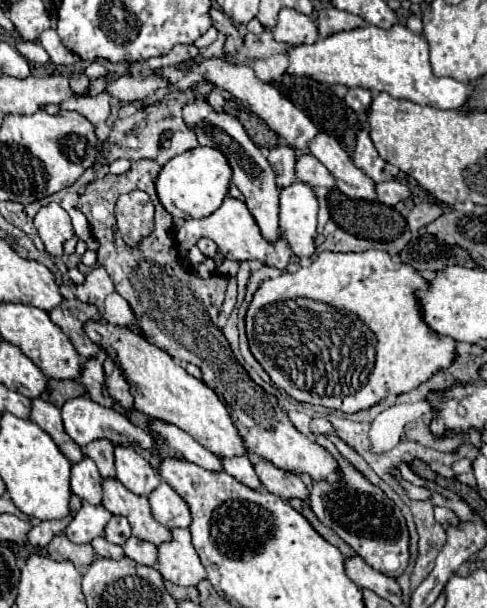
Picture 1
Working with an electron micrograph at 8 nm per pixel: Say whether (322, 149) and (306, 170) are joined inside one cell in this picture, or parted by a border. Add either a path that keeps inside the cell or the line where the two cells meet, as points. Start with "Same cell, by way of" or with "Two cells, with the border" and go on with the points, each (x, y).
Two cells, with the border (307, 153), (314, 155), (327, 167), (331, 172), (332, 178), (335, 178), (336, 188)

